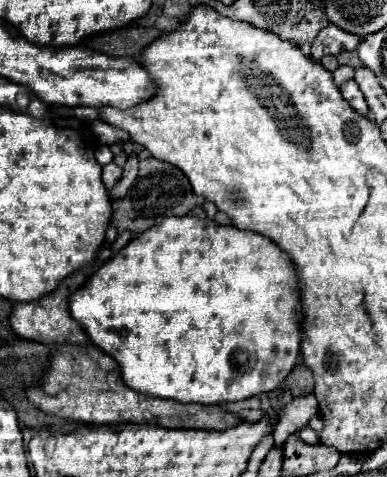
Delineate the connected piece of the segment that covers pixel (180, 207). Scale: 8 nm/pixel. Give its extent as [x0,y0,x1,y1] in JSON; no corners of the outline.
[112,157,204,233]

